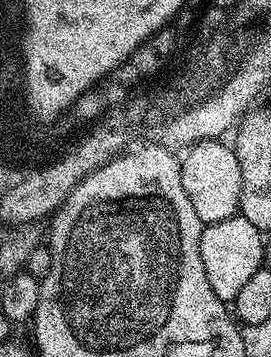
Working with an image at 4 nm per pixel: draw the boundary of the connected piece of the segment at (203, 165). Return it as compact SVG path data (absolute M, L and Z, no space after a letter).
M223 140L196 142L182 155L181 184L185 188L185 196L189 196L189 204L193 204L193 212L205 224L229 220L240 213L242 200L241 165L230 145Z

